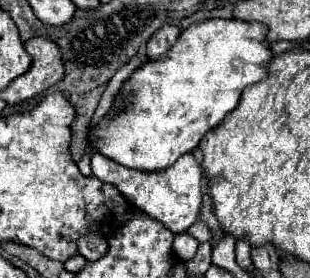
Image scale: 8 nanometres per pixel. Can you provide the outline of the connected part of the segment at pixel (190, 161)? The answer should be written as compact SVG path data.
M98 152L92 154L92 170L102 182L108 182L118 188L118 192L130 202L130 206L150 214L162 222L170 232L186 232L200 214L202 208L202 170L192 152L182 155L172 166L162 172L142 172L130 170Z

